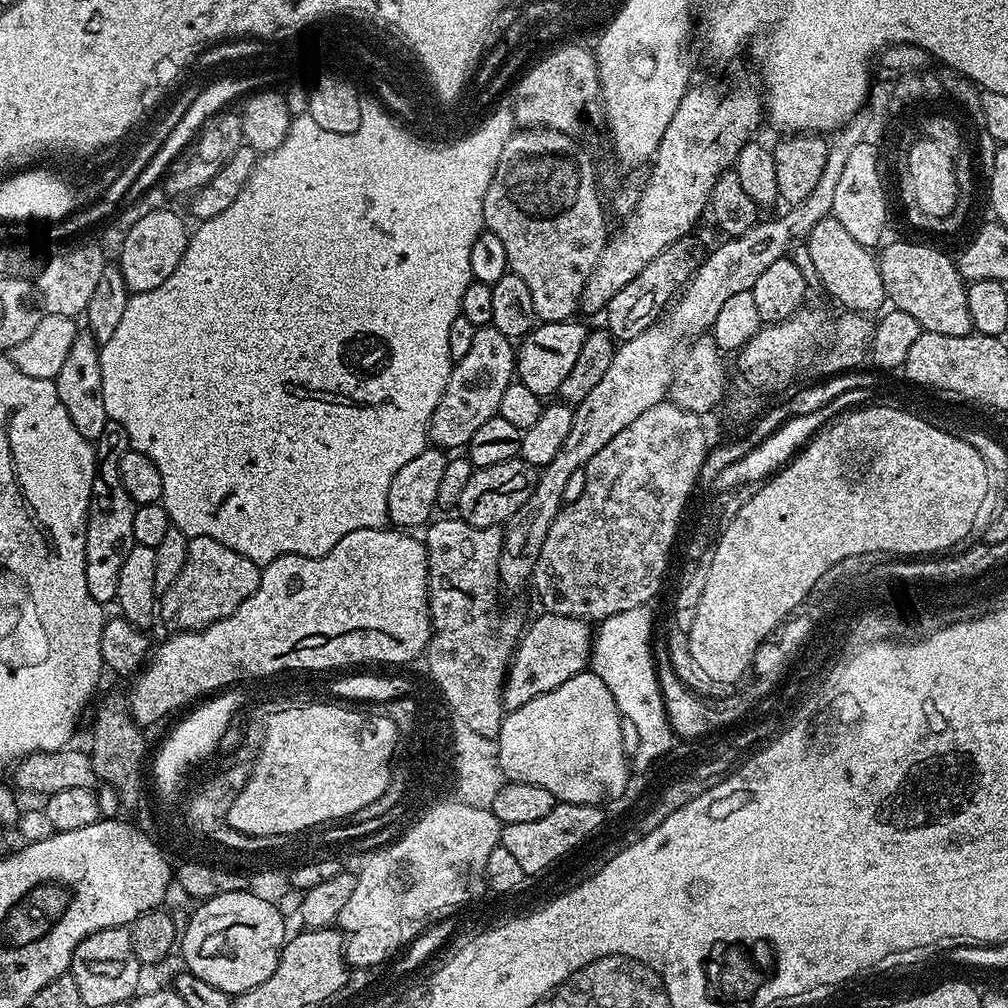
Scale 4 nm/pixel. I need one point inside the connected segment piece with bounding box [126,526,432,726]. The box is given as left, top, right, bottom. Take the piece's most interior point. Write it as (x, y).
(367, 599)

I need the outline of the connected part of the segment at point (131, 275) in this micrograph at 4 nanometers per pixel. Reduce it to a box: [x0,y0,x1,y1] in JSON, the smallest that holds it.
[118,206,190,293]

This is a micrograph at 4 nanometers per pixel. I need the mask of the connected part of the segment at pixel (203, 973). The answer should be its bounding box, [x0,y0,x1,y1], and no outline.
[178,892,286,994]

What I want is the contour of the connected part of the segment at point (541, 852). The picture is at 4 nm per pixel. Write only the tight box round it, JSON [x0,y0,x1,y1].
[499,803,600,878]

